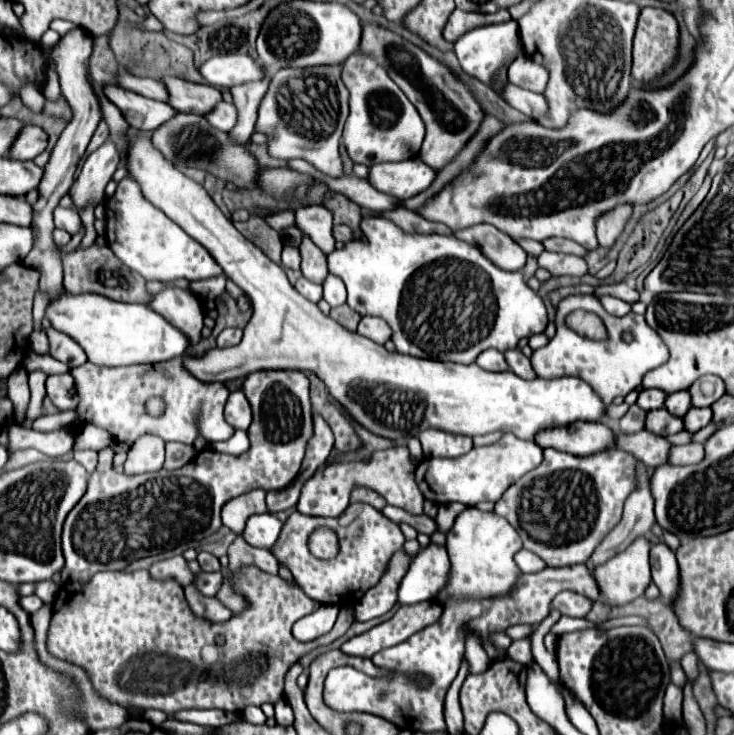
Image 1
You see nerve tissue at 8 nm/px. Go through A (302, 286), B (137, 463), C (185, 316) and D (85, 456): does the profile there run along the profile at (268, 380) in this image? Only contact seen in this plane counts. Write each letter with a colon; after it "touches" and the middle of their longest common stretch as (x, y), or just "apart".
A: apart
B: touches (140, 473)
C: apart
D: touches (97, 464)

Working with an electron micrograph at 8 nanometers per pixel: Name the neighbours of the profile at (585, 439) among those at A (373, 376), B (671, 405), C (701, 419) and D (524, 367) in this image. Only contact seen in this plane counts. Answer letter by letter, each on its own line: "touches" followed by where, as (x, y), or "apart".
A: touches (566, 425)
B: apart
C: apart
D: apart

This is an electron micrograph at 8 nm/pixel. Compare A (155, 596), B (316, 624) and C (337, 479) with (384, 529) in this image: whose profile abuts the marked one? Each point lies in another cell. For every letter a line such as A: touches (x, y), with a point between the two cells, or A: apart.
A: touches (304, 592)
B: touches (329, 604)
C: touches (323, 516)

